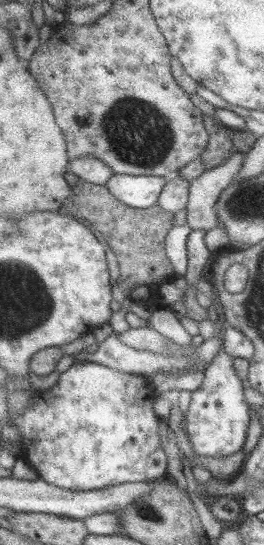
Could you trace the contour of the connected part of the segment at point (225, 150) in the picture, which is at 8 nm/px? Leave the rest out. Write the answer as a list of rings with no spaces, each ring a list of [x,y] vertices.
[[[203,115],[202,121],[209,141],[204,151],[198,157],[204,166],[204,170],[207,171],[219,166],[228,156],[230,157],[235,153],[236,149],[229,137],[230,130],[227,130],[225,126],[220,127],[222,124],[219,119],[215,116]]]

